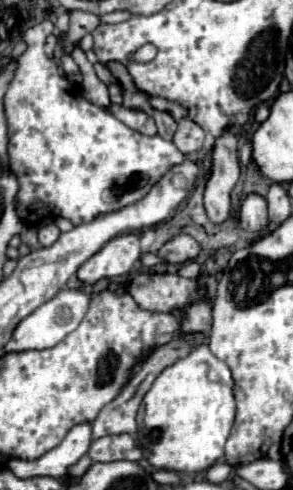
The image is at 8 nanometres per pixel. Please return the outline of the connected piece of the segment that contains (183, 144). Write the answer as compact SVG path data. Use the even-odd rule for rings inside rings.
M181 118L177 124L179 124L179 128L177 128L175 136L173 136L173 144L175 144L183 154L199 152L201 146L203 146L203 138L205 138L203 130L201 130L195 122L191 122L191 120L187 120L187 118Z

